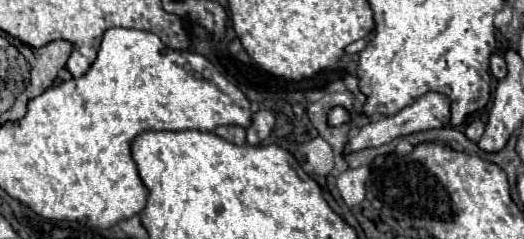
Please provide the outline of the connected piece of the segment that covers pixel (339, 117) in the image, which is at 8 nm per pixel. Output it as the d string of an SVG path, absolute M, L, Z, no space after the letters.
M332 108L330 110L330 114L328 114L328 122L332 124L332 126L340 126L340 124L344 124L344 122L348 122L350 120L350 114L344 110L344 108Z

